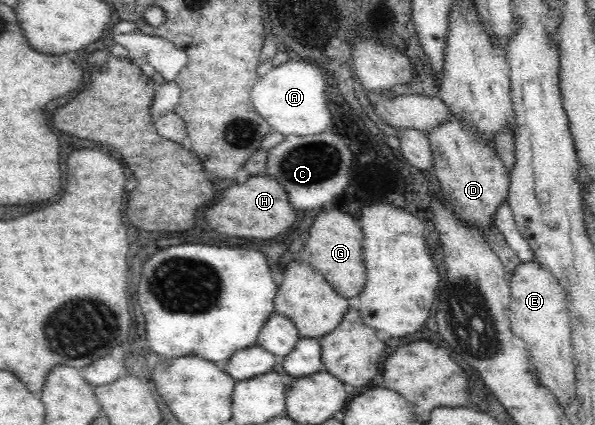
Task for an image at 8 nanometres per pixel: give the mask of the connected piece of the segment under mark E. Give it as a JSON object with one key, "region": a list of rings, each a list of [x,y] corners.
{"region":[[[537,261],[519,263],[509,282],[509,318],[512,332],[526,342],[532,364],[538,372],[538,380],[553,393],[559,405],[565,409],[576,396],[576,391],[572,359],[572,319],[564,289],[551,271],[541,267]]]}

